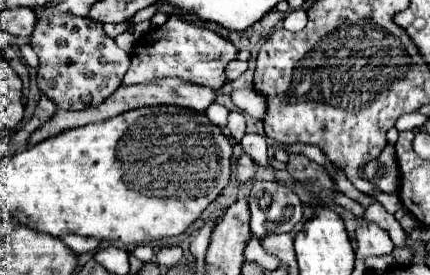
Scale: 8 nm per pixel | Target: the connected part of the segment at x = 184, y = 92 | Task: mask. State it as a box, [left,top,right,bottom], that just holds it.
[30,79,216,145]

